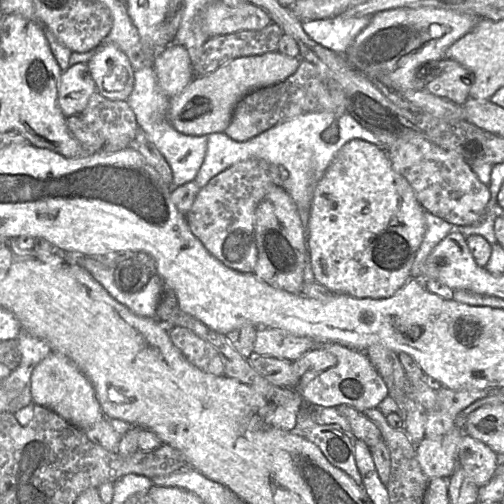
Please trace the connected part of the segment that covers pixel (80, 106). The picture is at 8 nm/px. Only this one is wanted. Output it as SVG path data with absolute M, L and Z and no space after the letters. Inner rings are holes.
M87 63L75 64L62 72L58 85L58 105L64 116L81 114L95 91L96 85Z

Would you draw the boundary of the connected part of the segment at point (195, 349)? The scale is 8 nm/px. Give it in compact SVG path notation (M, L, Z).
M173 327L169 332L172 343L194 366L215 376L224 375L224 365L218 351L189 329Z

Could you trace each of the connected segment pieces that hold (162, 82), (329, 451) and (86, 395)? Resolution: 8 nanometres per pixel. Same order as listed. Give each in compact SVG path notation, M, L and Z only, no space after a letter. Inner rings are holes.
M170 44L154 58L157 82L168 98L179 95L193 79L192 63L187 49Z
M316 424L299 434L315 444L330 464L345 472L357 485L362 486L362 478L355 463L351 434L336 424Z
M52 351L33 370L31 395L34 405L52 410L83 432L105 418L89 379L70 359L58 352Z

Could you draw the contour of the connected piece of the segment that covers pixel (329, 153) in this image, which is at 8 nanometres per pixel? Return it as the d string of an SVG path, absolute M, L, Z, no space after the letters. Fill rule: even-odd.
M319 111L301 114L284 120L246 141L235 141L224 132L211 133L207 135L205 157L194 181L202 188L226 168L250 158L260 158L269 163L281 165L288 172L283 189L295 202L300 221L305 228L316 184L341 147L352 139L369 142L385 152L388 149L371 131L362 127L347 112L337 114Z

